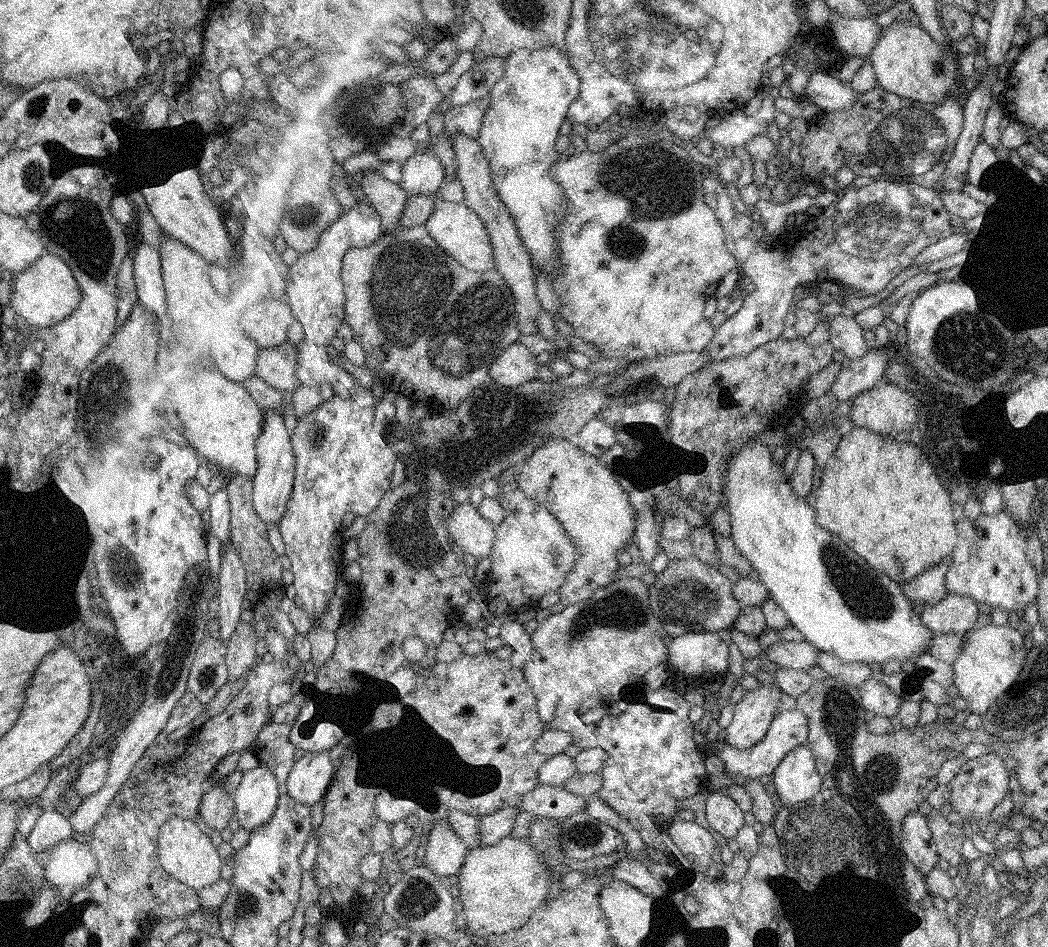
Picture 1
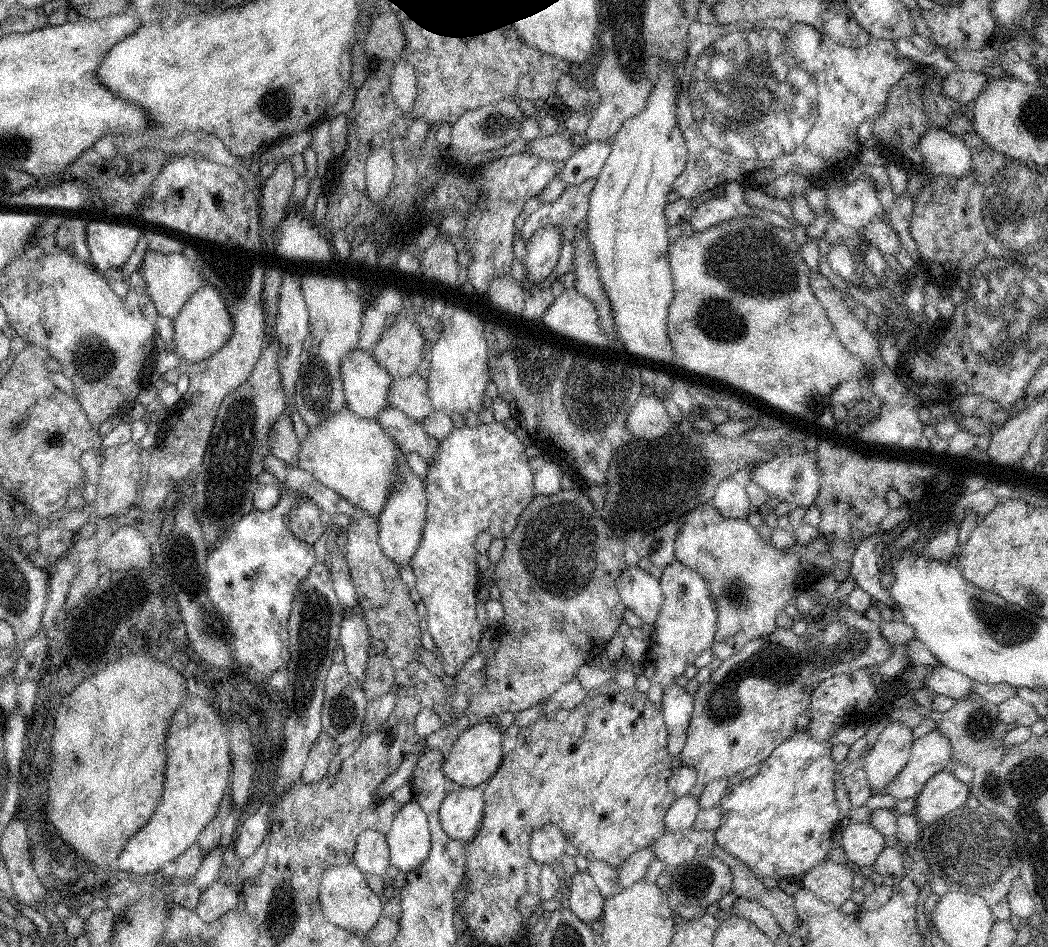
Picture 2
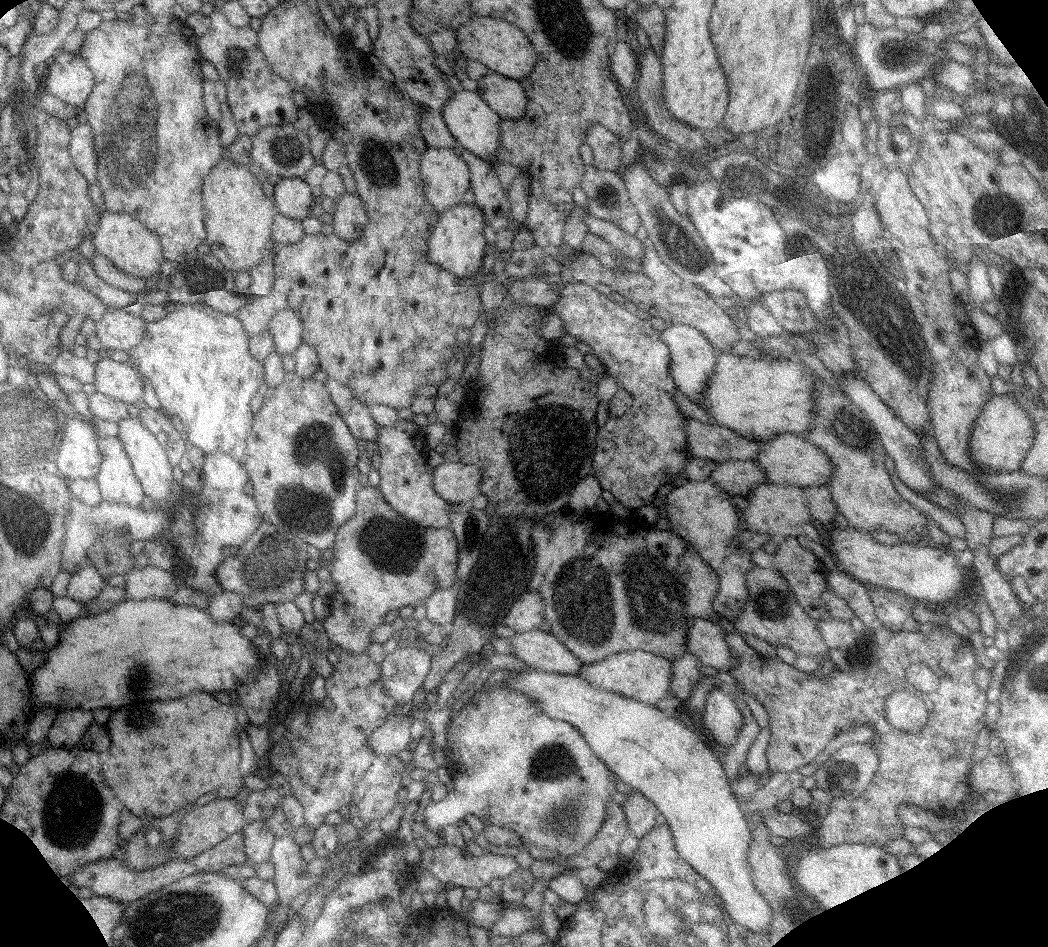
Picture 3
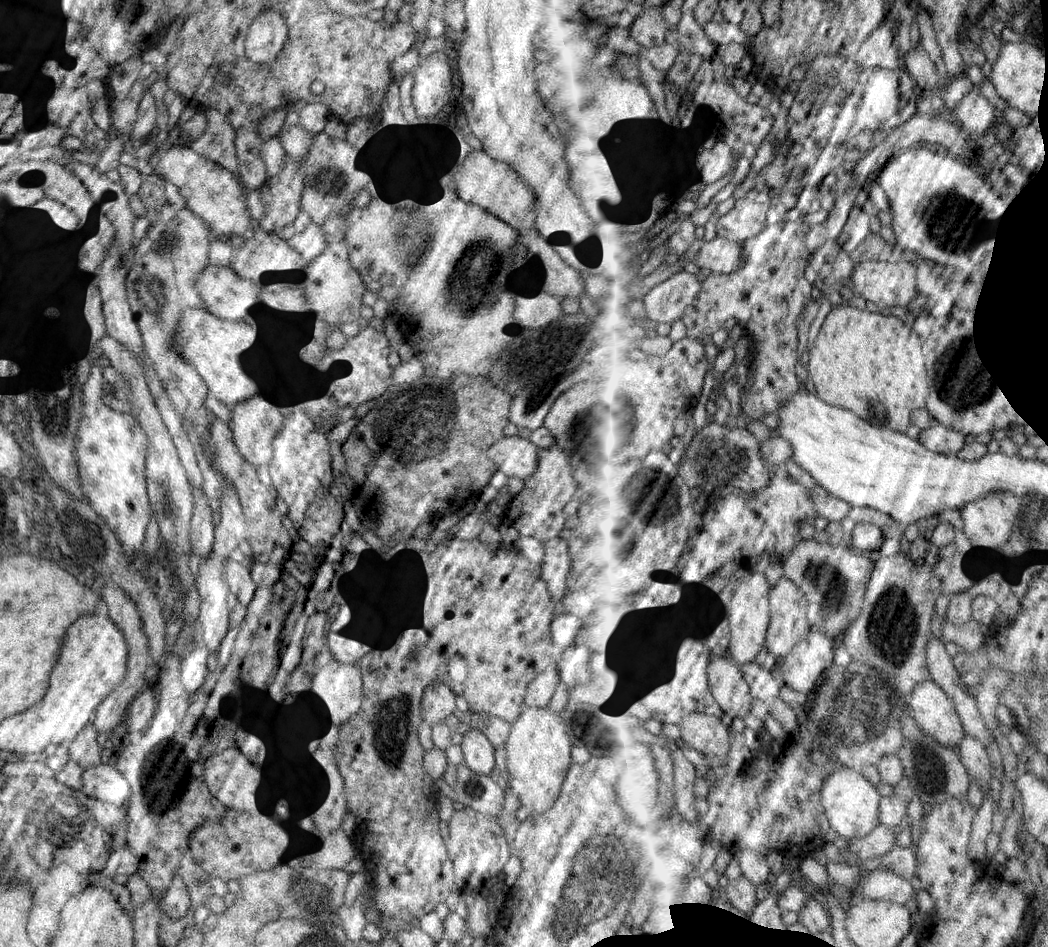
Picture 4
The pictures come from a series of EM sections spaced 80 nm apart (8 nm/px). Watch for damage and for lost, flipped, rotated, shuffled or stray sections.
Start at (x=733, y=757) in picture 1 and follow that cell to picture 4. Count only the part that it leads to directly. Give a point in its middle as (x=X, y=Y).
(x=788, y=612)

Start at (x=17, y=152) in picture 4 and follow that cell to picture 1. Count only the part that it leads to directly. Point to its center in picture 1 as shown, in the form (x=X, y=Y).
(x=18, y=183)

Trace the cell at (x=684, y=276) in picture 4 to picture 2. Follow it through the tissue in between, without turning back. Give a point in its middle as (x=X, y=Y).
(x=795, y=478)

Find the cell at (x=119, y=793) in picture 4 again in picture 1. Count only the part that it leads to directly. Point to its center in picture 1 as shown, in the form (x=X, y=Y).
(x=51, y=828)

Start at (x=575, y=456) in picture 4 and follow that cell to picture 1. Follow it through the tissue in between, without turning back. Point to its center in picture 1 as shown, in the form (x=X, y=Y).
(x=579, y=490)

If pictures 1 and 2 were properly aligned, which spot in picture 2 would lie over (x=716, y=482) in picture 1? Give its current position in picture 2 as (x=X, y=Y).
(x=858, y=541)

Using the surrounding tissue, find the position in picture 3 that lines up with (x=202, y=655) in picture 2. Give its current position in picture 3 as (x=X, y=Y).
(x=738, y=152)

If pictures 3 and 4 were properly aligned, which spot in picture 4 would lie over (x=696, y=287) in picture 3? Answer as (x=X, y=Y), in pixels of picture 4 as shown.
(x=211, y=480)

